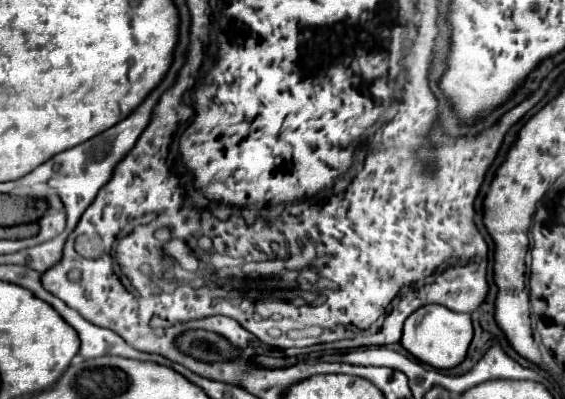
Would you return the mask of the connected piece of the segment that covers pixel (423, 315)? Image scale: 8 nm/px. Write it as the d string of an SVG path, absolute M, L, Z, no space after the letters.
M423 305L407 317L401 345L421 363L427 363L435 369L451 369L465 359L471 337L473 327L471 317L467 313L455 313L443 305Z

